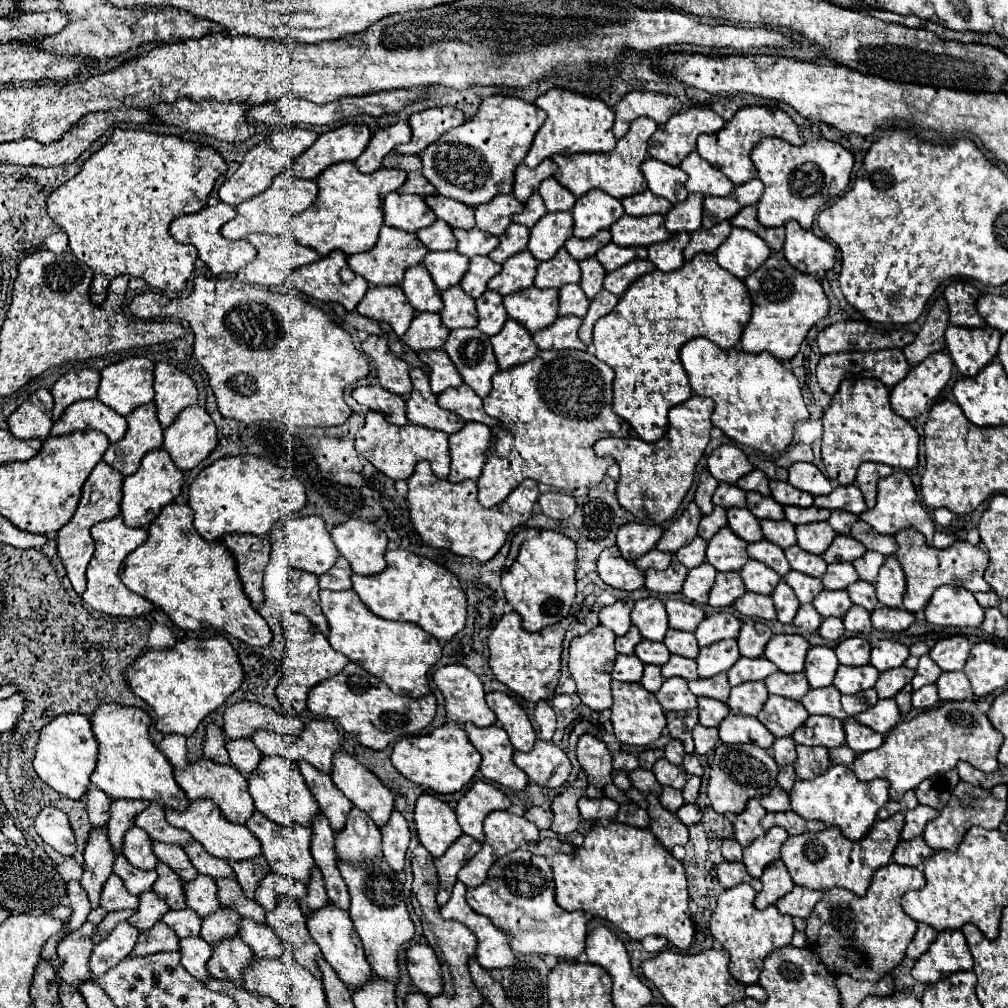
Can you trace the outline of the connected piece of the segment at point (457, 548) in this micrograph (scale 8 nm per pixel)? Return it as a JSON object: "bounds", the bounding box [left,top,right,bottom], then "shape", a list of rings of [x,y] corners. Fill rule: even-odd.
{"bounds":[408,460,538,562],"shape":[[[420,460],[414,468],[414,474],[408,478],[408,502],[410,518],[418,534],[428,546],[452,550],[458,556],[476,558],[480,562],[490,560],[504,546],[506,536],[512,528],[524,524],[532,516],[534,502],[538,500],[538,482],[524,480],[502,504],[494,508],[484,508],[476,498],[476,482],[448,482],[430,470],[428,460]]]}

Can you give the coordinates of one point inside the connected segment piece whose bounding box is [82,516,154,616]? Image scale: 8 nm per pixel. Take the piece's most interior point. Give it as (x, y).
(105, 592)

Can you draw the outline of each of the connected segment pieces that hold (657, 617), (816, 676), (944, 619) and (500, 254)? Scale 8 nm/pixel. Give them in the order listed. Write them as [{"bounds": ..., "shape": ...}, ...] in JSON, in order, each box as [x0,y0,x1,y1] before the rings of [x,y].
[{"bounds":[632,598,668,640],"shape":[[[642,598],[634,604],[632,624],[646,640],[662,640],[668,630],[664,604],[658,598]]]},{"bounds":[804,646,838,688],"shape":[[[812,646],[806,656],[804,674],[812,688],[830,686],[838,668],[838,658],[828,646]]]},{"bounds":[926,586,984,628],"shape":[[[940,586],[934,596],[930,598],[926,610],[926,620],[936,626],[968,626],[968,628],[978,628],[984,622],[984,608],[976,602],[974,594],[968,592],[966,588],[960,586]]]},{"bounds":[488,224,530,264],"shape":[[[510,224],[508,230],[500,236],[500,244],[488,254],[494,262],[502,264],[506,262],[510,256],[526,250],[528,246],[528,236],[530,236],[530,230],[526,226],[520,226],[520,224]]]}]

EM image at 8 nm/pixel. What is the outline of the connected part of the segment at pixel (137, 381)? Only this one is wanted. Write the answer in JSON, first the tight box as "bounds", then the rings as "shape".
{"bounds":[98,358,154,416],"shape":[[[128,358],[106,366],[100,374],[98,398],[120,416],[154,400],[154,362],[148,358]]]}

